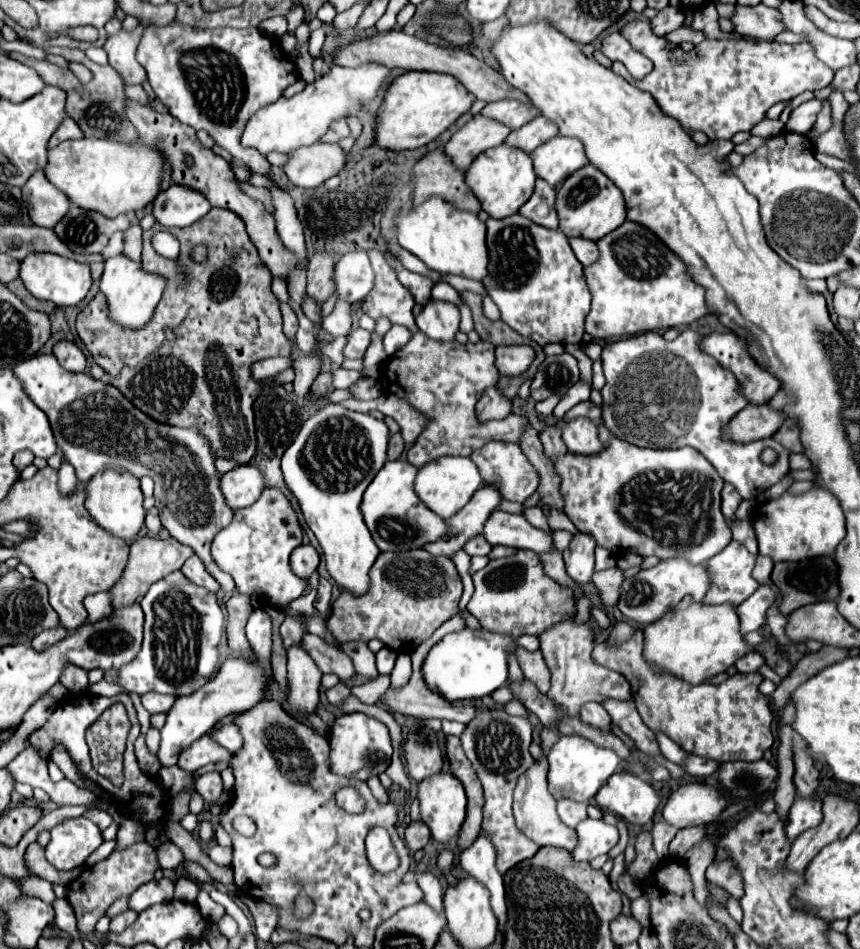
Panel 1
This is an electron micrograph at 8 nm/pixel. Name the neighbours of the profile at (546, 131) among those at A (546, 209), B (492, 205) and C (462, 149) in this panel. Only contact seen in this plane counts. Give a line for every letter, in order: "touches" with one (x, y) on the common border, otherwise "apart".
A: apart
B: touches (517, 148)
C: touches (506, 136)

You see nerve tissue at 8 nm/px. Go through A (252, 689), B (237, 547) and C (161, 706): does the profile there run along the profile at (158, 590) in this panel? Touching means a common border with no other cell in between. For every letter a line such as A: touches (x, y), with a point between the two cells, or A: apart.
A: touches (199, 687)
B: apart
C: touches (159, 692)

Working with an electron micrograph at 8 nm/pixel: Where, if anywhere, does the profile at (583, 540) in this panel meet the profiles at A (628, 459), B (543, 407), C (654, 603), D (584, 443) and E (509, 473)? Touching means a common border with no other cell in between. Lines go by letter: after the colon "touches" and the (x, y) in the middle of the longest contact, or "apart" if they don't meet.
A: touches (589, 534)
B: apart
C: apart
D: apart
E: apart

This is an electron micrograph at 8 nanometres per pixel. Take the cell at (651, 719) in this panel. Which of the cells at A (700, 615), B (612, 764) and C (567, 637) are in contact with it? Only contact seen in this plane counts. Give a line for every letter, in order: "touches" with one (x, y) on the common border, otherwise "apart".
A: touches (663, 673)
B: apart
C: touches (608, 667)

